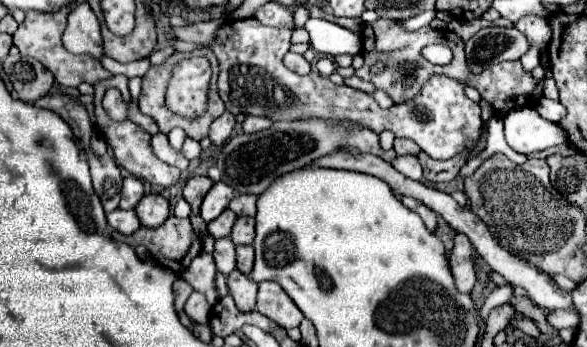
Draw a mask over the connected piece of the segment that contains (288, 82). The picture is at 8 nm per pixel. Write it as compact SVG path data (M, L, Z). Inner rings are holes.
M245 18L245 20L229 20L227 24L221 26L219 36L209 44L211 50L215 52L219 60L219 80L217 80L217 90L221 100L225 102L227 112L231 114L251 114L251 116L269 116L271 120L297 120L301 116L325 116L329 120L355 120L365 124L367 128L373 128L377 134L383 130L391 130L399 138L411 138L419 144L423 152L427 152L435 160L445 160L453 158L455 154L463 150L475 150L479 146L481 134L483 134L483 120L481 120L481 108L477 102L469 100L463 94L463 84L457 80L451 80L447 76L431 76L421 92L413 96L413 100L393 104L391 108L383 110L379 104L373 100L371 94L365 94L361 90L349 88L349 86L337 86L329 78L323 78L319 72L317 74L295 74L283 64L283 56L291 48L291 28L277 28L277 26L263 26L255 18ZM253 38L259 38L259 46L255 46Z

